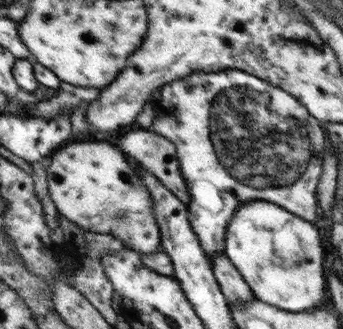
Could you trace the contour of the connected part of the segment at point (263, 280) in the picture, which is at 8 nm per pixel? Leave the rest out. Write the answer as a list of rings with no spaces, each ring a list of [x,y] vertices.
[[[252,200],[251,203],[239,206],[227,228],[227,246],[224,252],[252,288],[257,300],[296,313],[323,308],[325,276],[323,276],[323,248],[319,240],[319,230],[313,223],[303,220],[296,213],[264,200]]]

